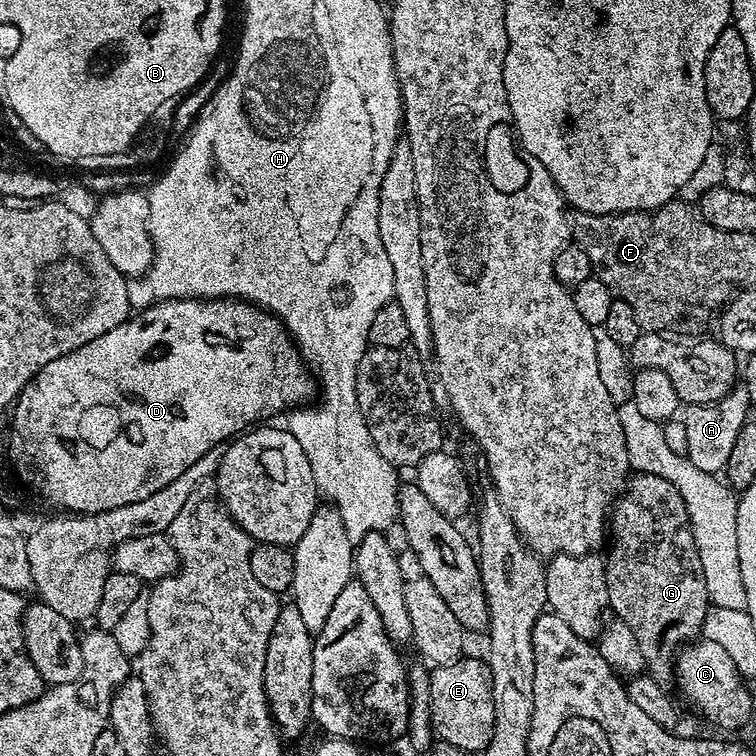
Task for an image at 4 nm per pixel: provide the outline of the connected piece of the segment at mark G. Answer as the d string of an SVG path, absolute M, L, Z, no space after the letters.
M642 472L633 475L611 509L610 536L604 561L606 586L609 588L607 607L616 611L613 613L618 619L634 630L634 638L638 638L638 646L642 646L647 675L653 676L660 684L671 685L678 649L701 635L710 607L706 578L702 574L702 558L698 558L698 546L694 542L692 523L686 514L682 494L678 494L666 478L656 474Z

